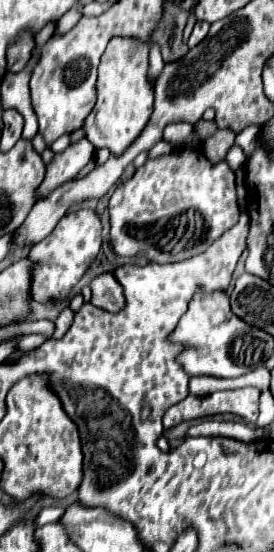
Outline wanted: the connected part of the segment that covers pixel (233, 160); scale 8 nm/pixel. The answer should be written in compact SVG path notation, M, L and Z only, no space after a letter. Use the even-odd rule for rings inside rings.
M233 146L226 155L226 161L229 164L230 168L233 171L236 171L238 168L244 165L245 154L243 150L238 146Z

